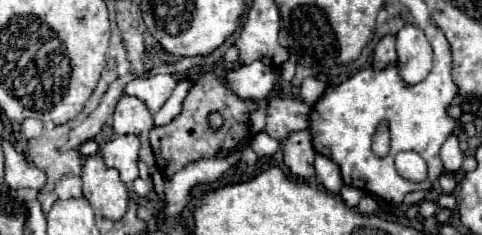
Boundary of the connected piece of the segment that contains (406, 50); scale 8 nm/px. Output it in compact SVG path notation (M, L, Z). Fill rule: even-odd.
M405 24L397 32L397 64L407 84L417 84L429 74L431 56L431 44L419 26Z

